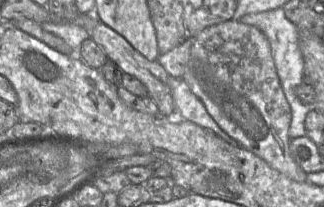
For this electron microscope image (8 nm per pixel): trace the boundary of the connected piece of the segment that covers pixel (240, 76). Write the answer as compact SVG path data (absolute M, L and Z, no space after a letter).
M228 20L210 26L191 40L190 58L181 78L196 95L212 119L240 146L264 160L287 178L304 183L307 174L294 161L289 151L291 108L282 90L272 58L270 44L256 27Z

